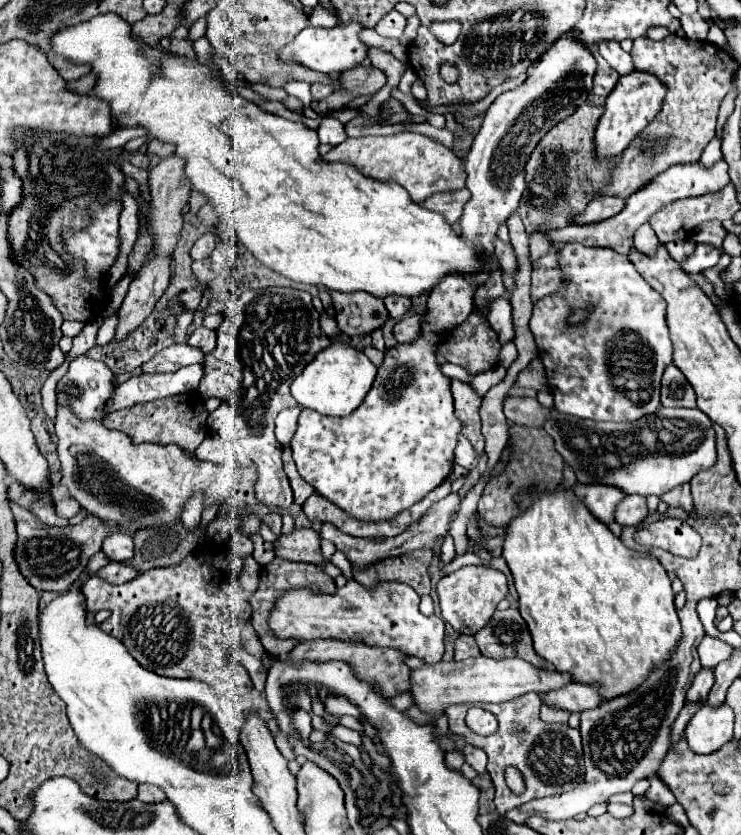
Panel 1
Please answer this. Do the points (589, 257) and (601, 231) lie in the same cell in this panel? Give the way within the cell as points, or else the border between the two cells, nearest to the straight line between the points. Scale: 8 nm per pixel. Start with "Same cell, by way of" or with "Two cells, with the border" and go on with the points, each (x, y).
Two cells, with the border (559, 246), (564, 245), (565, 243), (580, 243), (589, 247), (611, 248), (612, 250), (619, 252), (620, 254), (628, 255)

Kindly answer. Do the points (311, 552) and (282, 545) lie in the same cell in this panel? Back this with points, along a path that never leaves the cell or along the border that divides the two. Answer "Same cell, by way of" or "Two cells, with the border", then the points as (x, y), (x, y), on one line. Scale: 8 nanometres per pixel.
Same cell, by way of (299, 544)

